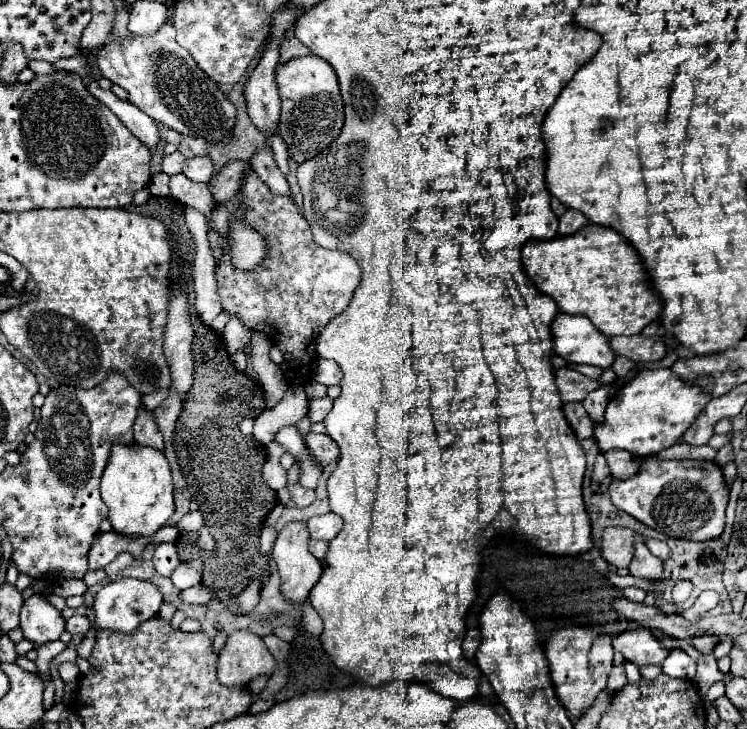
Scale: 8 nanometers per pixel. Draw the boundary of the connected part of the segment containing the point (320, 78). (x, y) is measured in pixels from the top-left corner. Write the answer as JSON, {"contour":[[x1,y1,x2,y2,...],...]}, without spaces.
{"contour":[[319,56,293,58,277,66,277,86,281,94,281,122,279,134,289,148,289,156,301,164,321,154,341,132,343,126,343,100,339,94,337,74,329,62]]}

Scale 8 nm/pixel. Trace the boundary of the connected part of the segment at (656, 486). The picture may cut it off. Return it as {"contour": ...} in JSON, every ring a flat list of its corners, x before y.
{"contour":[[647,456,631,478,611,480,609,494,619,510,669,538,707,542,719,538,725,530,729,486,721,466,709,460,659,460]]}

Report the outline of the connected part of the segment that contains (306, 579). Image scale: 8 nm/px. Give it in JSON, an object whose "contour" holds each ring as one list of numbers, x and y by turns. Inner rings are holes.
{"contour":[[291,522,279,532,279,536,275,540,275,546,273,546,273,560,279,568,279,578,281,578,281,596,291,604,305,602,309,598,309,592,317,584,317,580,321,576,321,570,323,570,321,562,307,548,309,538,311,536,309,536,307,524]]}

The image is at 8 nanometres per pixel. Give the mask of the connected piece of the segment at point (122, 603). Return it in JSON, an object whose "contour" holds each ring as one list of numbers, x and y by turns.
{"contour":[[119,578,115,582,103,584,95,596,93,608,97,614,95,630,119,630,119,632,133,632,145,620,157,616,163,596,159,588,147,580,137,578]]}

